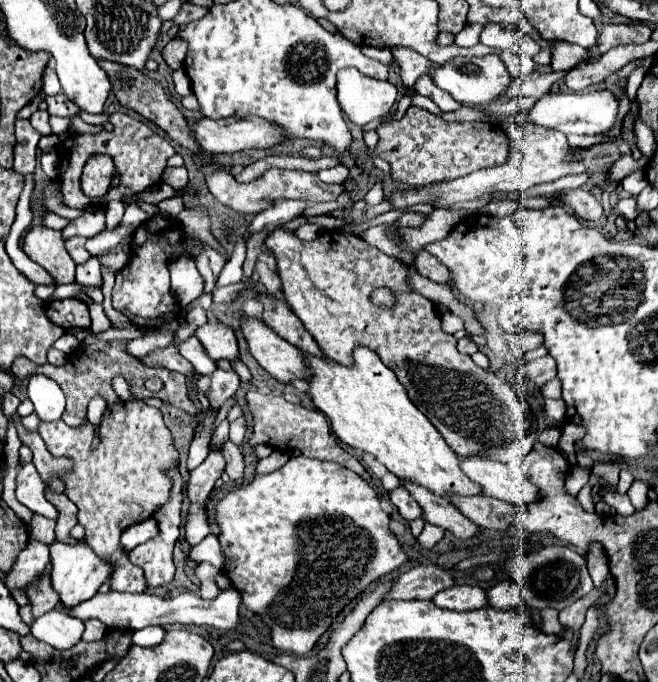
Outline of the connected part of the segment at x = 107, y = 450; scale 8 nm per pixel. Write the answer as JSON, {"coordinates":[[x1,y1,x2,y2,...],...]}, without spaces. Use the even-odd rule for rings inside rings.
{"coordinates":[[113,402,107,406,107,410,101,416,99,430,89,420,85,424,77,426,65,426,63,420,57,422,41,422,39,434,47,444,47,450,53,456,67,456,73,460,73,468,67,476,61,476,65,484,67,498,77,506,77,520,85,528,85,542,101,556,113,562,113,574,111,574,111,590,119,592,147,592,147,584,143,578,141,568,131,564,127,556,121,552,119,536,125,528,147,520,153,516,153,512,163,506,169,500,171,492,171,478,167,476,167,468,177,464,179,452,173,452,173,438,169,436,169,428,165,426,161,414,157,408,145,404,145,402],[99,436,99,446,91,450,93,438]]}

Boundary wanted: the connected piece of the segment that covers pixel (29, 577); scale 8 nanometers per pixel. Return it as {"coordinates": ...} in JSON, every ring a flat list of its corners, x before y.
{"coordinates":[[29,540,27,548,17,556,13,568,5,574,5,586,9,590,13,588,25,588,29,582,37,580,49,562,49,548,37,540]]}

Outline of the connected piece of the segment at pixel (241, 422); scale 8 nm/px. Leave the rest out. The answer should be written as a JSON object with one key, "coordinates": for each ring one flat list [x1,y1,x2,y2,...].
{"coordinates":[[242,415,230,424,229,440,240,446,245,440,248,430,247,416]]}

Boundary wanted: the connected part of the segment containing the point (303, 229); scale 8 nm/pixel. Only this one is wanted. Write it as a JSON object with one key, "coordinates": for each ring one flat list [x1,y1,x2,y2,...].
{"coordinates":[[301,224,299,228,295,228,293,232,301,238,301,240,315,240,319,236,323,228,319,224]]}

